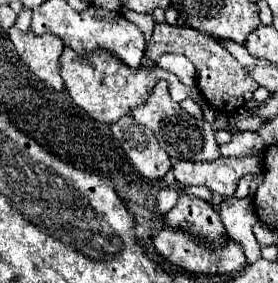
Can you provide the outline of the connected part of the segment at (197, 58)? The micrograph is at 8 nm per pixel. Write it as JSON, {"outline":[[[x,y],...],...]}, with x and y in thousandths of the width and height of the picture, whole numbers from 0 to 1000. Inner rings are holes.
{"outline":[[[565,85],[543,127],[543,148],[529,163],[529,198],[561,216],[594,187],[658,191],[680,219],[694,219],[701,247],[709,247],[709,297],[723,311],[723,325],[737,332],[737,346],[752,353],[752,367],[788,389],[788,396],[845,396],[853,382],[867,382],[881,367],[874,325],[888,318],[924,318],[924,290],[903,283],[881,254],[881,240],[759,127],[701,106],[701,99],[673,99],[673,92],[615,92],[615,85]]]}

